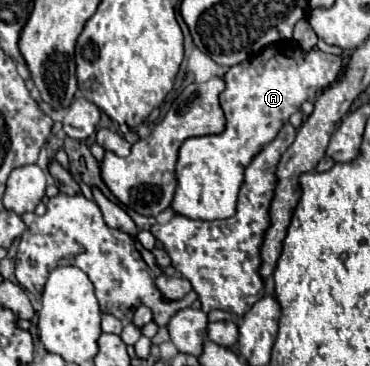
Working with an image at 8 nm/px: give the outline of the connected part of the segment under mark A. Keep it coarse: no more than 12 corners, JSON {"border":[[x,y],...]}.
{"border":[[295,41],[223,75],[225,131],[183,141],[175,213],[233,217],[245,167],[341,57]]}

